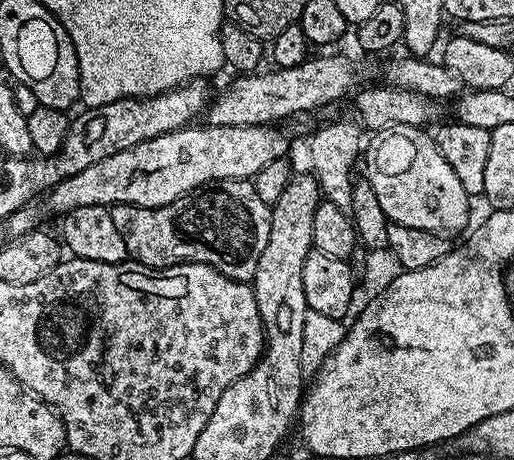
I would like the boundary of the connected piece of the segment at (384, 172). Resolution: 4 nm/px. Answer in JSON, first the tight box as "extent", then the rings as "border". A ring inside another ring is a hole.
{"extent":[362,124,470,234],"border":[[[401,124],[373,133],[367,141],[362,156],[362,164],[365,164],[368,174],[366,182],[374,190],[374,194],[378,198],[378,206],[382,206],[389,222],[431,232],[453,234],[452,232],[462,231],[461,233],[463,233],[469,227],[470,197],[466,194],[466,190],[462,190],[462,182],[458,182],[458,178],[454,174],[454,170],[450,170],[446,158],[442,158],[435,139],[426,133],[427,131],[421,128]]]}

